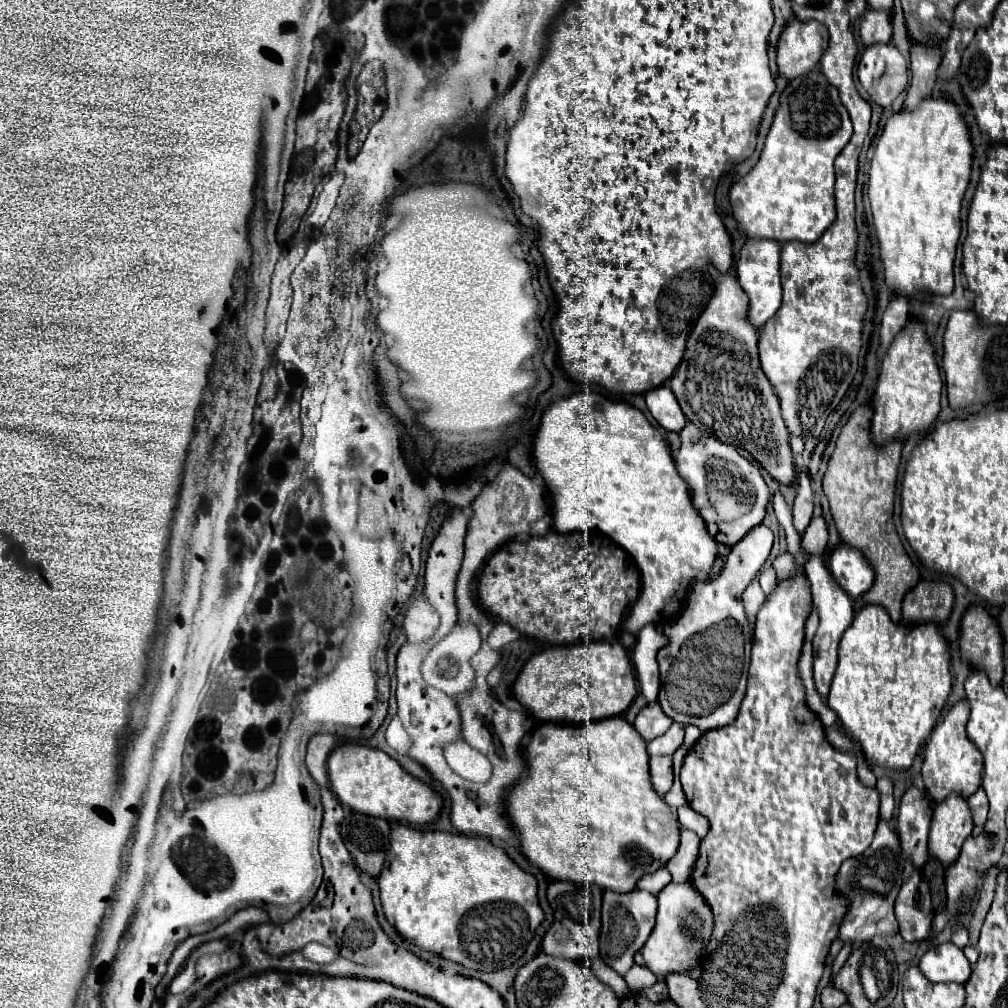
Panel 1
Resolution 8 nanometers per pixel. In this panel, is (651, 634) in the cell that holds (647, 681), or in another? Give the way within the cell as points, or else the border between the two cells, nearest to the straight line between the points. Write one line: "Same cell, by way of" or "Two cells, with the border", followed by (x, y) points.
Same cell, by way of (644, 658)

